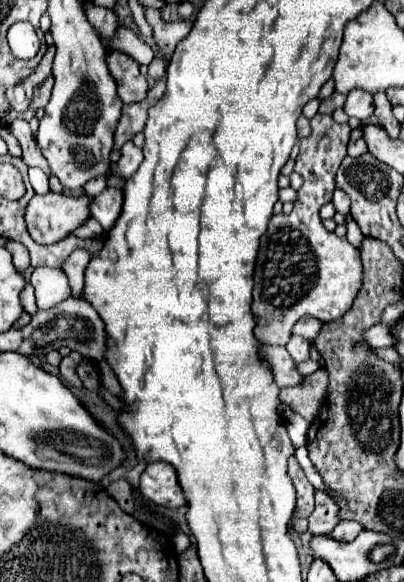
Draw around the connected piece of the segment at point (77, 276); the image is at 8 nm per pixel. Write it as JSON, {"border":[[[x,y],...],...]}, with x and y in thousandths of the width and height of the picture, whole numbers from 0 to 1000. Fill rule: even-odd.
{"border":[[[193,430],[183,440],[173,440],[158,454],[158,467],[168,474],[168,488],[173,488],[173,498],[178,498],[178,509],[198,509],[203,505],[203,495],[208,495],[208,464],[223,450],[223,440],[213,436],[213,430]]]}

